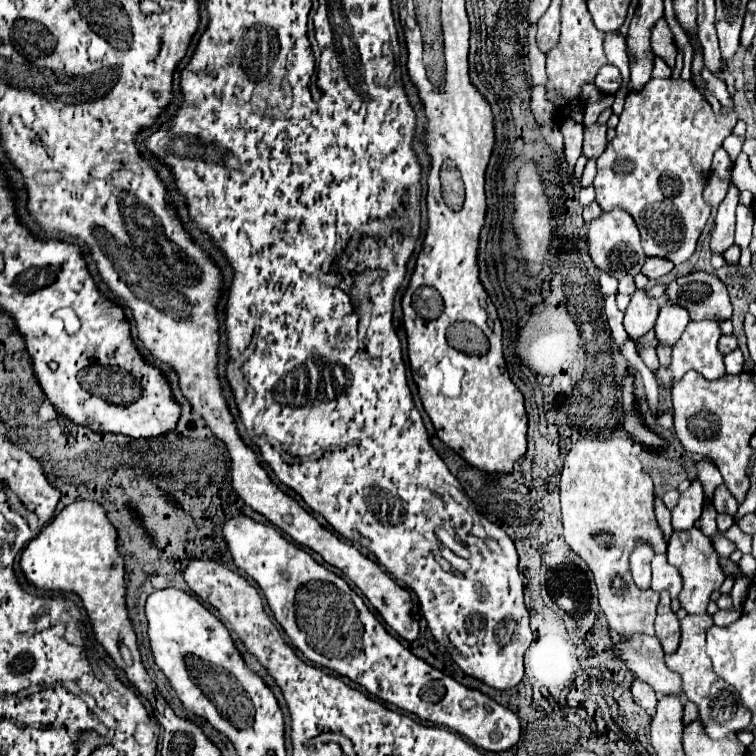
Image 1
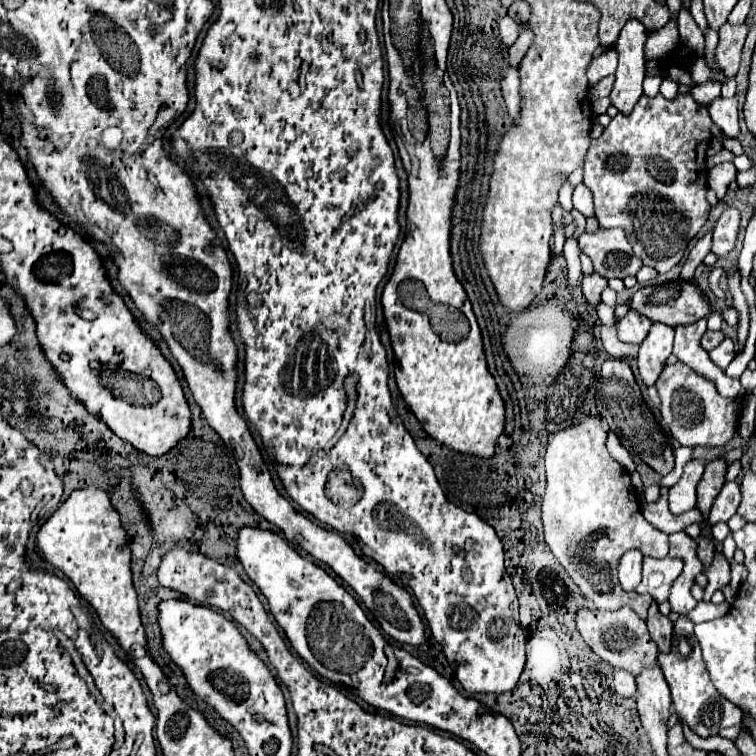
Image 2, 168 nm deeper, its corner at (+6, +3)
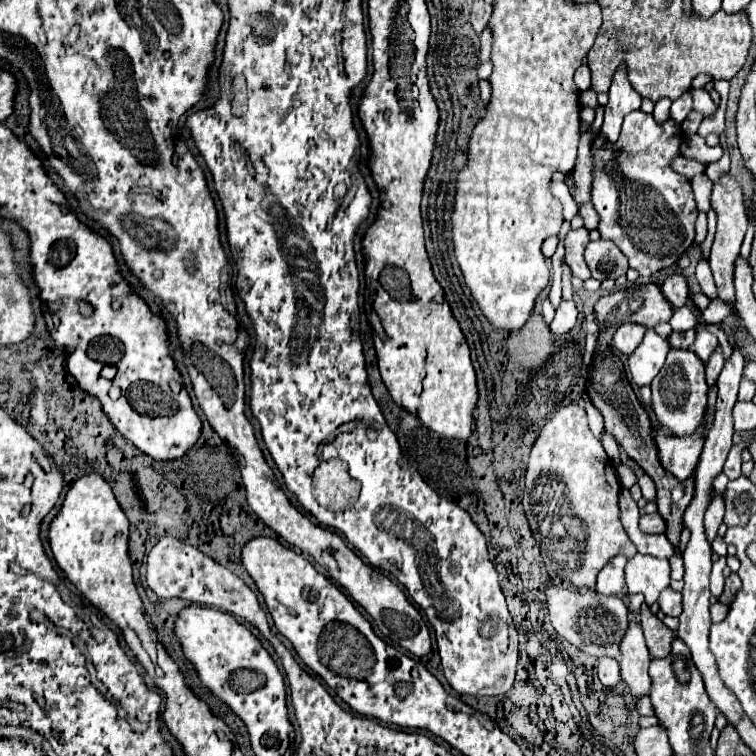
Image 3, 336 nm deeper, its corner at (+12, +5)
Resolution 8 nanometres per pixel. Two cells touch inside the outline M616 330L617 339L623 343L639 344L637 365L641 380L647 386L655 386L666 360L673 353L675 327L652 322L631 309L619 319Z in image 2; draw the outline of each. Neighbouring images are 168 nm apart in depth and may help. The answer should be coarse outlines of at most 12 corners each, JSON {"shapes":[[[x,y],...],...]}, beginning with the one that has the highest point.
{"shapes":[[[631,309],[619,319],[617,339],[642,344],[652,320]],[[652,322],[639,344],[641,380],[655,386],[673,353],[675,327]]]}

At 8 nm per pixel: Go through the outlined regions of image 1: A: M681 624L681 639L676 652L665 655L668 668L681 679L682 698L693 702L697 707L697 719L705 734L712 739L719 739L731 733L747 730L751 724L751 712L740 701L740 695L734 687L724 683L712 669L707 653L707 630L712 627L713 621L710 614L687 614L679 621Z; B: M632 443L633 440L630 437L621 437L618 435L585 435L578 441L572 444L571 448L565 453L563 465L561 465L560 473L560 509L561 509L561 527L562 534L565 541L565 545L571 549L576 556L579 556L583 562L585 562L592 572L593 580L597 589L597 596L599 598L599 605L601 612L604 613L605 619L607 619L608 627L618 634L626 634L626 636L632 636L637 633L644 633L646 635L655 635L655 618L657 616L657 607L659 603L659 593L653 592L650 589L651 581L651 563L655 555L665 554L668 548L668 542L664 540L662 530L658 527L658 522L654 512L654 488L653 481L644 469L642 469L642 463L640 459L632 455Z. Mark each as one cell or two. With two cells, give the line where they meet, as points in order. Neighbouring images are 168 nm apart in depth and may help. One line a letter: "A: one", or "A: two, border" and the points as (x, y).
A: one
B: two, border (655, 554), (645, 541), (639, 540), (628, 558), (632, 582), (642, 590), (649, 589)

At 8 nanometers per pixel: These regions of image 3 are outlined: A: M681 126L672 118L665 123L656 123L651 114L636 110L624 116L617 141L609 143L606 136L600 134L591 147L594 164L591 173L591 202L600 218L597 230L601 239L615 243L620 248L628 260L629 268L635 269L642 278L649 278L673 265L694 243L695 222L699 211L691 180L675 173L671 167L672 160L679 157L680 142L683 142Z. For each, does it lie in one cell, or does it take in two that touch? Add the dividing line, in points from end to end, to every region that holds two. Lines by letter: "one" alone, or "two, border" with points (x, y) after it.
A: one

